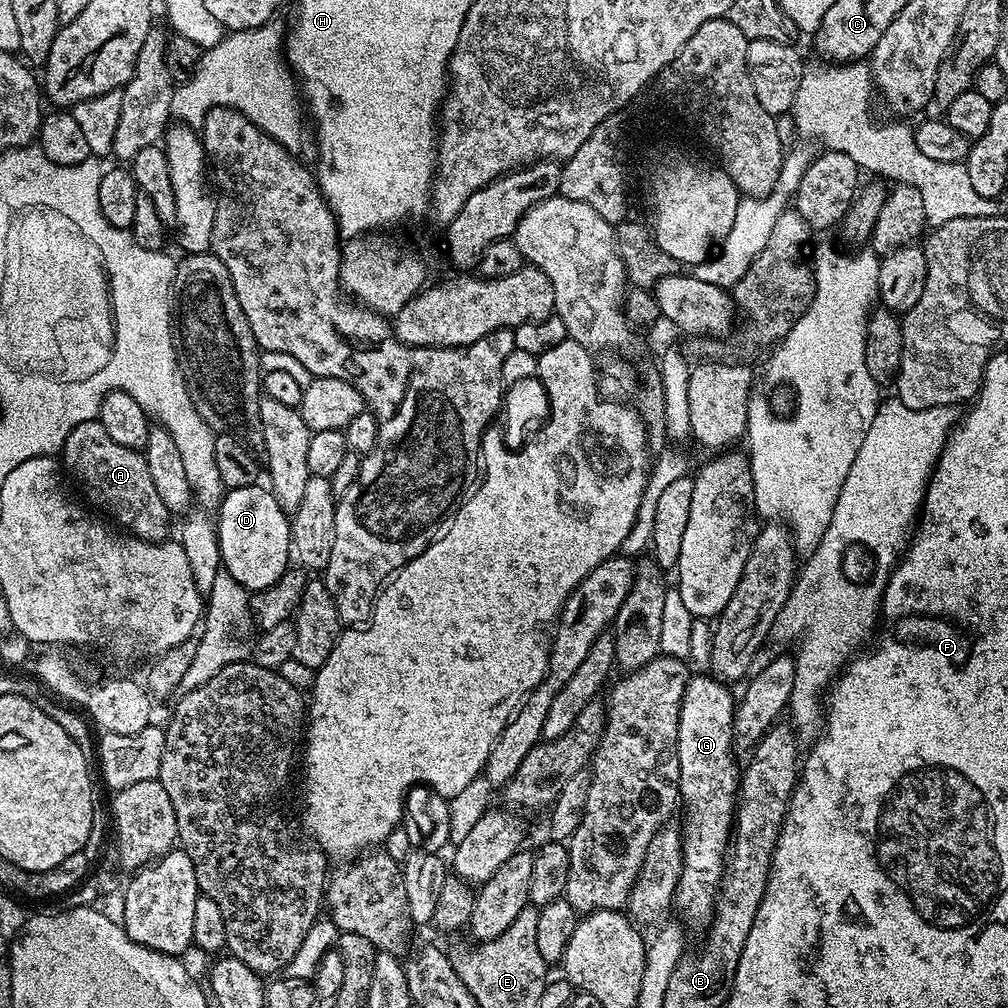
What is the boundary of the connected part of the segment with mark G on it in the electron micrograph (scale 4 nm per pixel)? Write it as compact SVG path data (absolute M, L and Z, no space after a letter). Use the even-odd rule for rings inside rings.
M689 675L685 693L682 694L681 712L678 714L678 766L680 767L679 799L688 803L688 817L682 823L682 847L684 865L680 867L680 877L674 897L675 911L685 916L689 925L707 925L712 919L712 910L716 903L716 892L720 888L720 879L724 873L724 857L728 850L728 841L732 834L732 822L736 810L736 789L738 787L738 764L732 761L734 745L732 743L732 715L736 713L734 696L728 693L729 685L716 679L715 675Z

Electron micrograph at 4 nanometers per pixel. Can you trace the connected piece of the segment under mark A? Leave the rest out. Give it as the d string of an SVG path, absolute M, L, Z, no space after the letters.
M99 419L87 420L70 430L62 449L62 464L67 475L76 479L85 498L94 507L101 508L109 516L109 521L117 520L121 524L117 525L125 533L148 540L151 544L169 539L170 513L166 510L166 502L162 502L158 489L154 487L150 470L146 470L143 451L114 442Z

